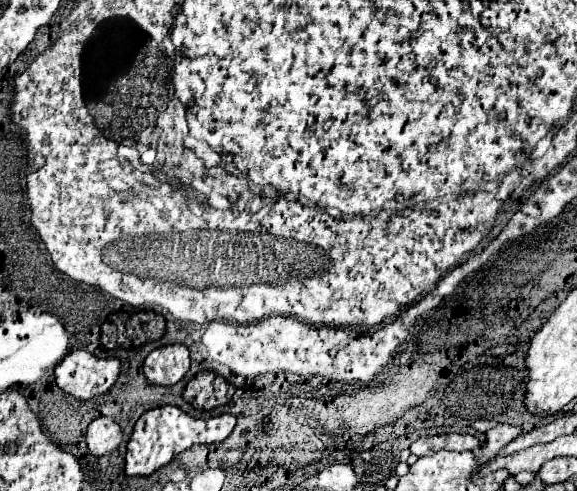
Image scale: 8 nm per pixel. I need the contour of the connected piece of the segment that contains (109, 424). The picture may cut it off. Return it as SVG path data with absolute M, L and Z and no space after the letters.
M107 417L95 419L95 421L89 425L87 433L85 433L87 447L89 447L89 451L91 451L95 457L113 453L113 451L119 447L121 439L123 439L123 431L121 431L119 423L115 423L113 419L107 419Z

